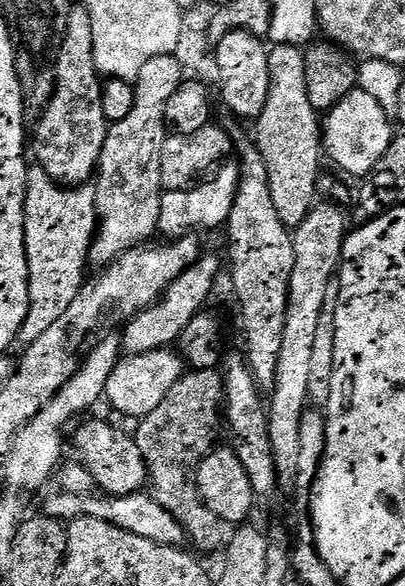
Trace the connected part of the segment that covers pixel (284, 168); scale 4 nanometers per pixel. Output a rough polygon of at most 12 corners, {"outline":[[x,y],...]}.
{"outline":[[270,51],[271,91],[256,118],[283,224],[315,208],[324,161],[307,58]]}

